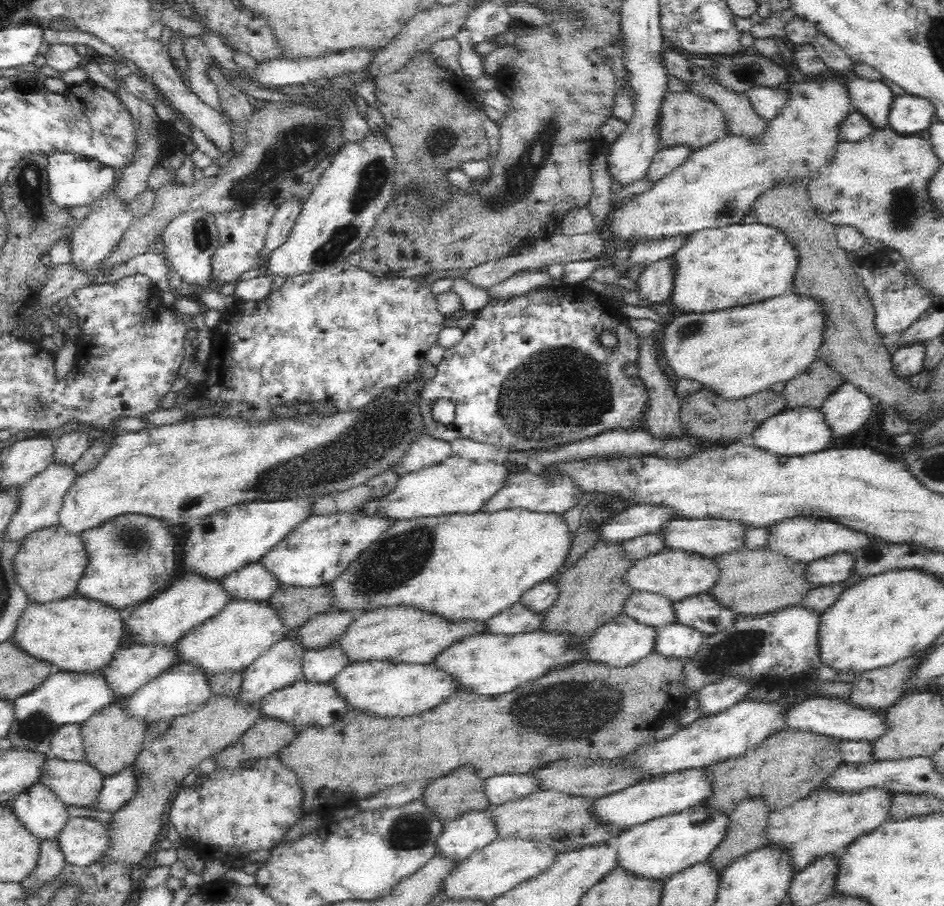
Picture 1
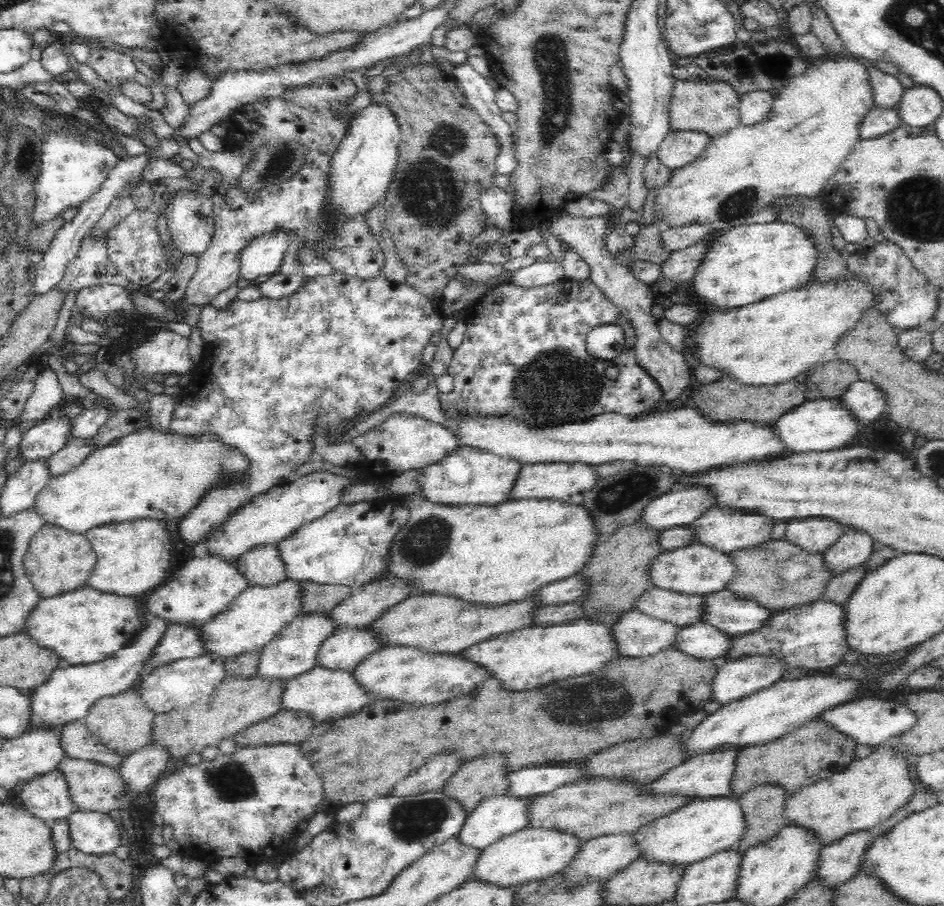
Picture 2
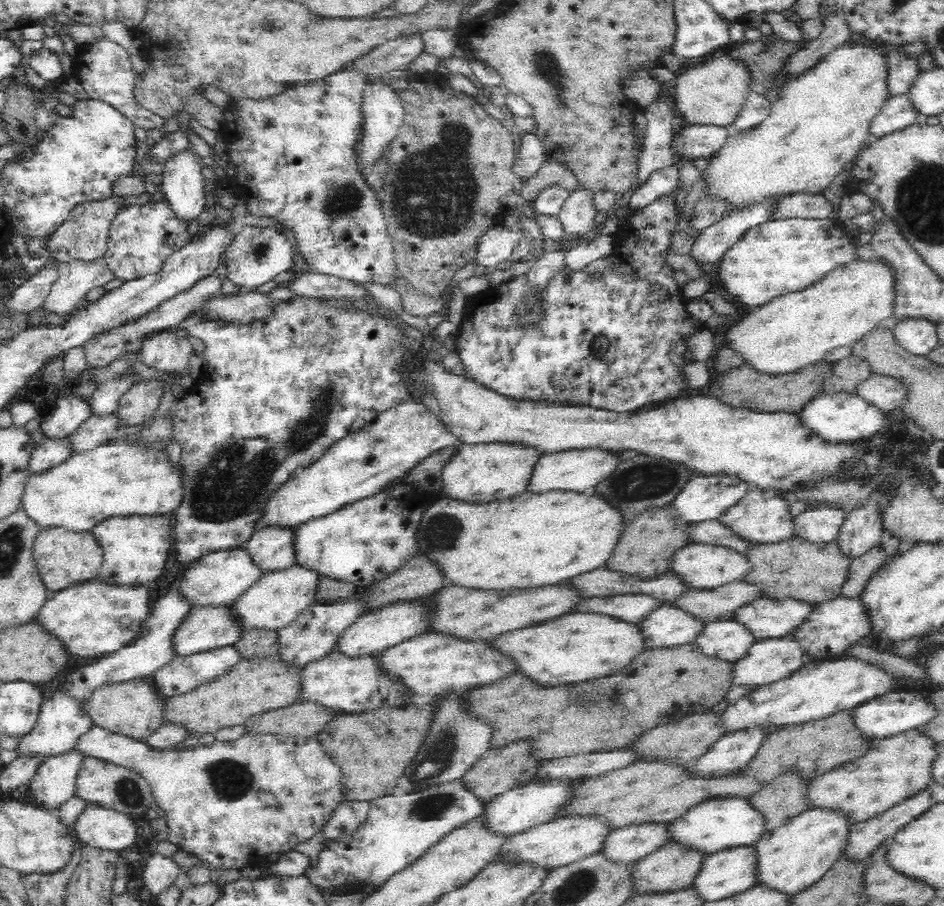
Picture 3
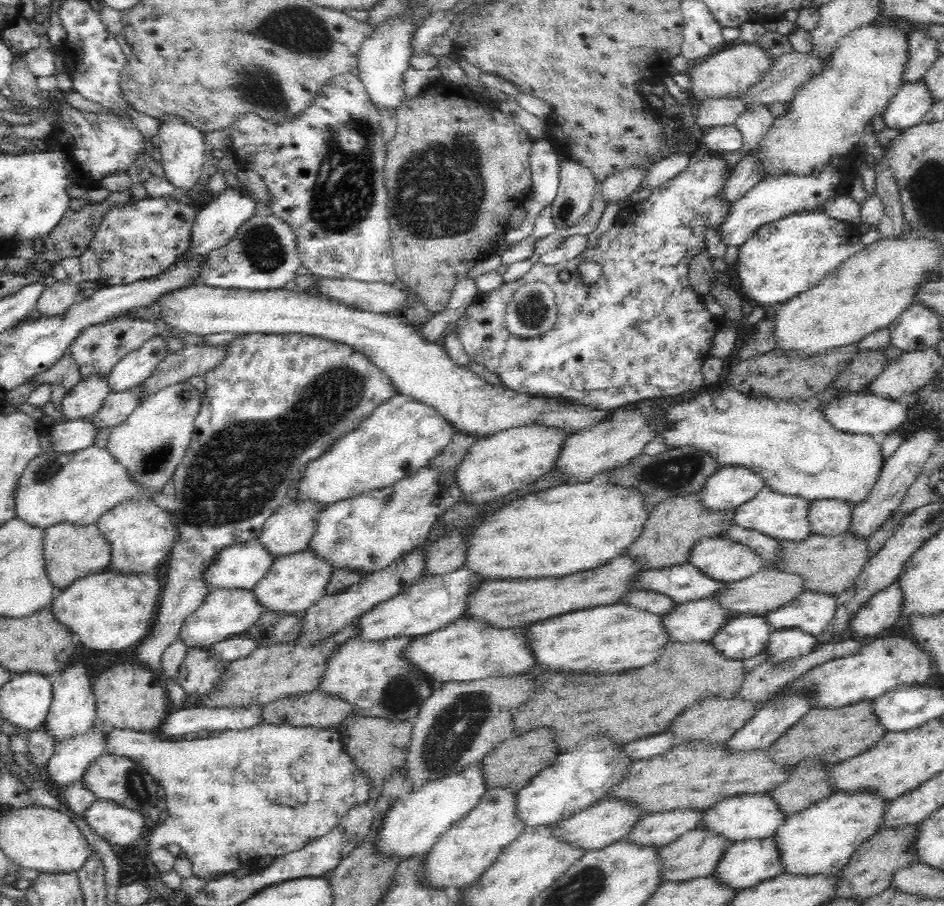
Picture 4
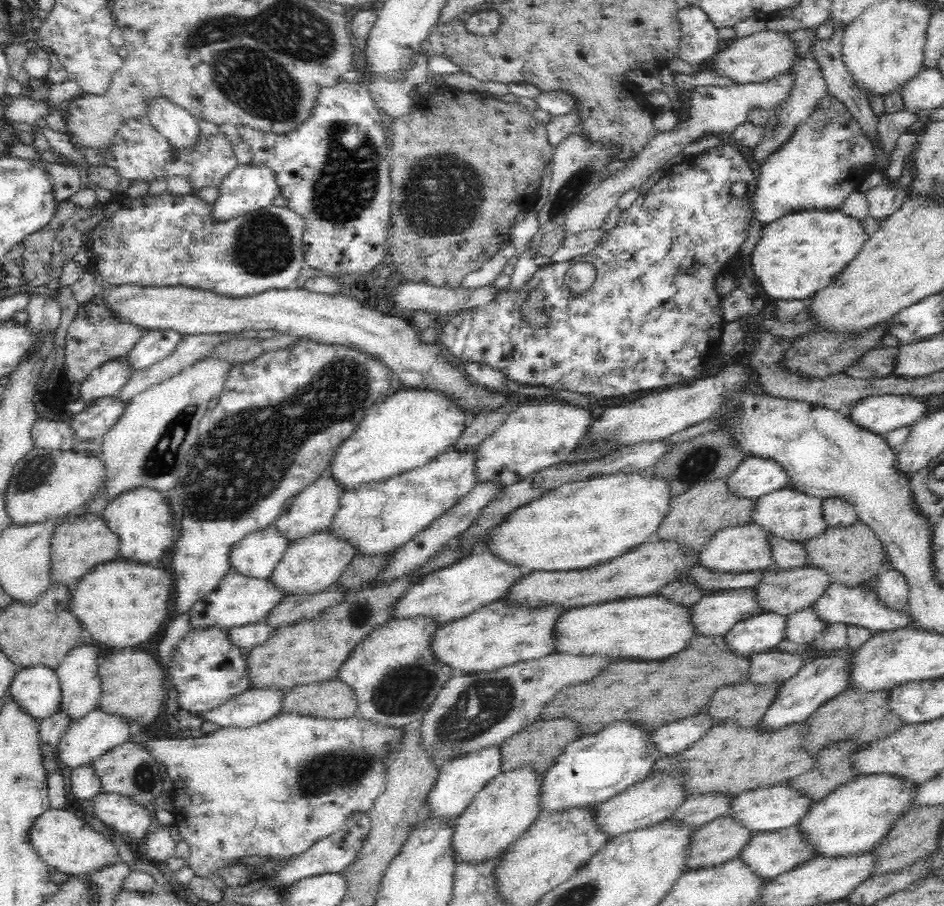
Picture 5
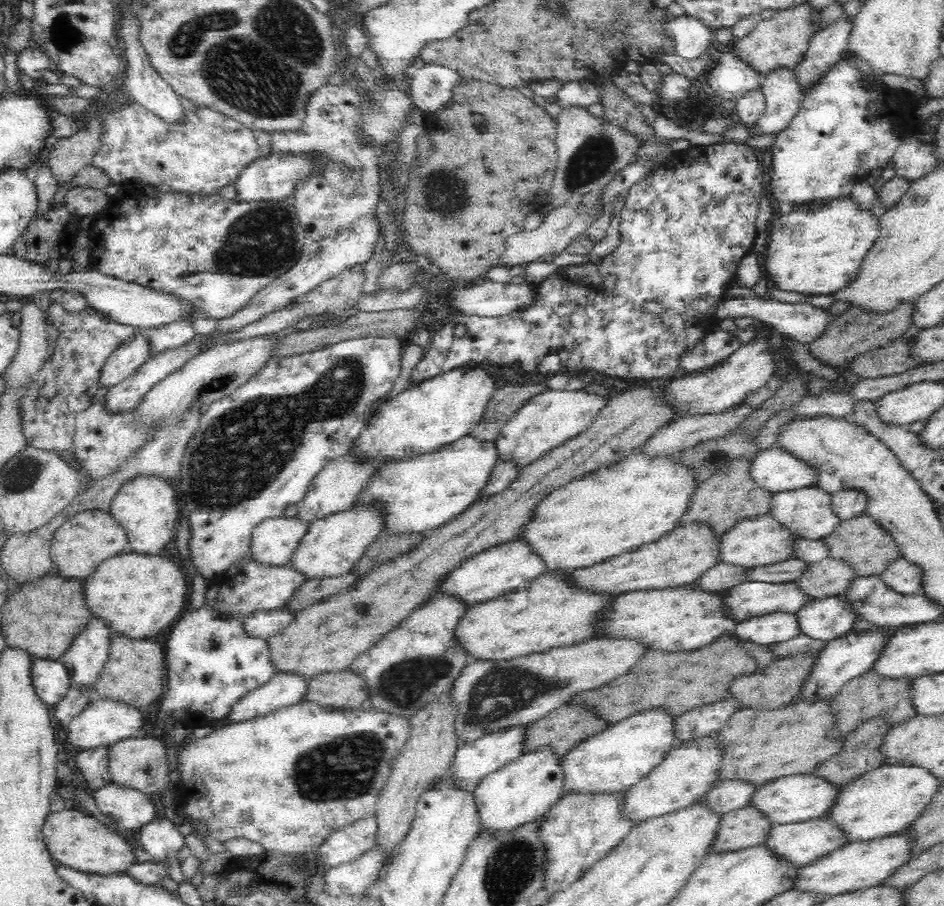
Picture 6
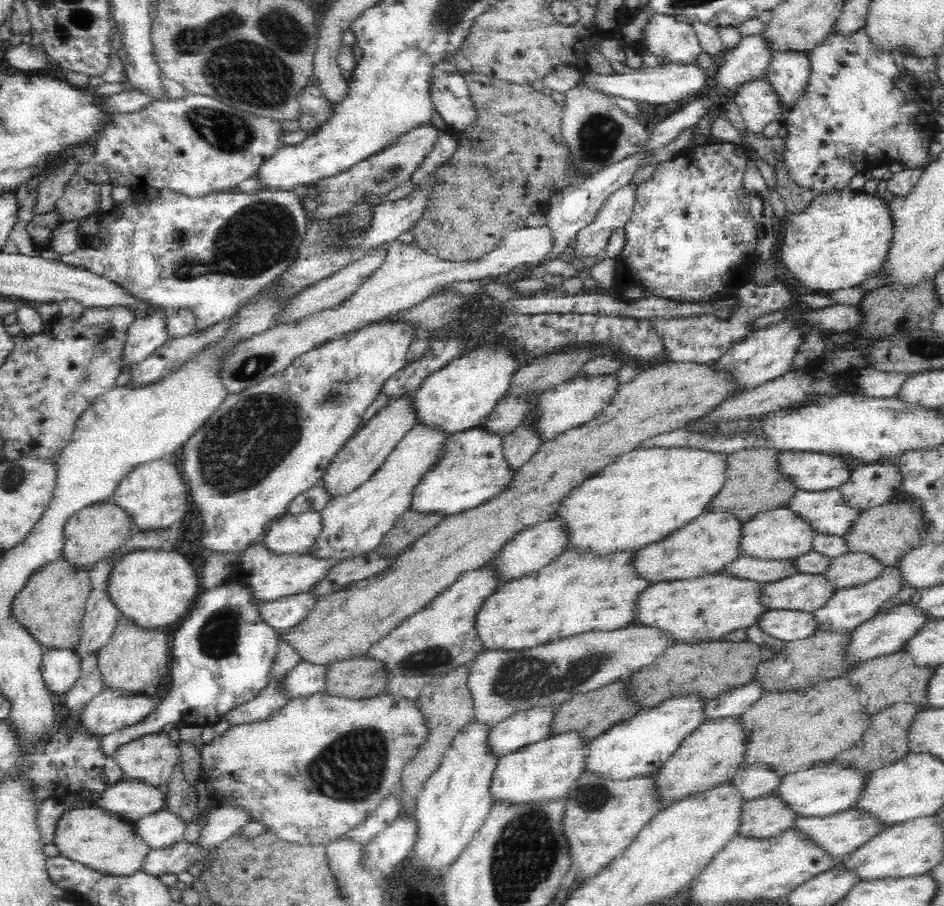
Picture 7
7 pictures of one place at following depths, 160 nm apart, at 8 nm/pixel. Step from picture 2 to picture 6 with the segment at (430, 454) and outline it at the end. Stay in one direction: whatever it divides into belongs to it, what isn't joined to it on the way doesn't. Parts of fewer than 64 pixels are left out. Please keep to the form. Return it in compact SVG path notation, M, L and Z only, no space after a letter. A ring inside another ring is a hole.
M480 364L444 371L384 400L352 449L364 457L382 457L384 462L400 461L406 455L436 450L470 435L472 428L480 424L496 389L495 376Z

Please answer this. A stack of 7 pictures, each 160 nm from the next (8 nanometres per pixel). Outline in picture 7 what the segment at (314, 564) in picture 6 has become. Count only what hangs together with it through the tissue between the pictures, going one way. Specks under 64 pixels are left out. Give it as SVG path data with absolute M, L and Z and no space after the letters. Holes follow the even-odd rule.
M420 421L397 442L384 462L352 492L334 497L320 511L323 518L322 534L316 538L310 554L342 562L378 549L384 535L394 528L396 520L412 504L414 488L444 456L446 442L453 434L438 425Z

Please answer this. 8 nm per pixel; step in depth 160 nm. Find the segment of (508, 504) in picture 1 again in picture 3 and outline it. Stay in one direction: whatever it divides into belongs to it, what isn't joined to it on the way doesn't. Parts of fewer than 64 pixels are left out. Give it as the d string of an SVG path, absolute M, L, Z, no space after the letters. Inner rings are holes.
M603 447L547 452L540 456L540 460L536 462L528 489L536 493L547 493L557 490L573 490L581 493L592 490L604 478L608 478L618 468L620 462L618 451L604 449Z

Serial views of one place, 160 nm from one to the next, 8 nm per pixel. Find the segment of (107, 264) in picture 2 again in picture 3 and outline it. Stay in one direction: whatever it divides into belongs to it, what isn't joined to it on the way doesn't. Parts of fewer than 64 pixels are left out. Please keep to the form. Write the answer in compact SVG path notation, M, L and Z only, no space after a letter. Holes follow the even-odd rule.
M101 258L94 262L71 259L68 263L59 264L57 273L42 309L58 316L70 314L80 300L86 299L90 290L114 279Z

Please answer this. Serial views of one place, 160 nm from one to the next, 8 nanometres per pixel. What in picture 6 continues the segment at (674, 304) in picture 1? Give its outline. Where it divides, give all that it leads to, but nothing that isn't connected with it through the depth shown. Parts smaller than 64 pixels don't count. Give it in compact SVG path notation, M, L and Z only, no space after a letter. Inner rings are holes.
M848 194L795 206L790 214L774 220L770 232L770 242L763 254L765 265L762 269L776 287L804 296L829 295L842 292L856 280L868 250L871 250L876 244L876 238L880 236L880 222L879 218L872 214L872 210L863 208L860 203L854 201L852 195Z

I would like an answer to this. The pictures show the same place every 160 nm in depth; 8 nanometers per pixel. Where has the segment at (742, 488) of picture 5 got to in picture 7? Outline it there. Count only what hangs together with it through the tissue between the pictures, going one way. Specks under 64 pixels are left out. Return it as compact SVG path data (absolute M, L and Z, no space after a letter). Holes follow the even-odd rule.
M780 451L780 470L784 471L799 489L808 492L838 489L852 474L843 457L824 453Z

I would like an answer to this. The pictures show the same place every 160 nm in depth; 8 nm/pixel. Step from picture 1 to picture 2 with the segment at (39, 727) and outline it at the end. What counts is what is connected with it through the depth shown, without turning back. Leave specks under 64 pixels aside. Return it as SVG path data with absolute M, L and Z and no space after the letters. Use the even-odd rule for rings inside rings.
M147 618L144 627L134 636L132 642L108 658L92 664L63 664L55 669L52 676L39 685L30 697L33 707L30 728L40 725L64 726L72 720L80 720L85 718L90 705L98 698L116 696L131 690L132 684L140 679L140 672L154 658L155 648L170 626L171 622L166 618Z

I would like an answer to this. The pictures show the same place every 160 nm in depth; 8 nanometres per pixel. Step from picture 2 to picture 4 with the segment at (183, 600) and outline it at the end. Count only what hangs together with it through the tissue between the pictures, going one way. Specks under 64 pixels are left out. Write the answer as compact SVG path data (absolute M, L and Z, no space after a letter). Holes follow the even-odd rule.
M252 539L224 548L207 573L211 589L251 590L265 578L275 556L260 539Z

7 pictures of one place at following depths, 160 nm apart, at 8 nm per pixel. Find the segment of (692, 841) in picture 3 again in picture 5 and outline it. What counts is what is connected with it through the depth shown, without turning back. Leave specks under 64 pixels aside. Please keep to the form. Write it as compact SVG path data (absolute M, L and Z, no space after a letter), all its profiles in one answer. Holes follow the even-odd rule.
M784 782L758 787L736 795L727 814L739 818L752 832L768 832L798 824L804 816L807 816L814 804L812 797L800 794L800 789L790 782Z

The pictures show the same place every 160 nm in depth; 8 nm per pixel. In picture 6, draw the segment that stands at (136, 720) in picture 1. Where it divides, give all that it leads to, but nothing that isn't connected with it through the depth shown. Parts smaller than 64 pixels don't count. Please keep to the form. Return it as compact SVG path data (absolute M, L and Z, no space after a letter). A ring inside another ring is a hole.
M112 632L107 661L94 682L95 696L124 700L141 710L146 710L152 704L158 703L162 690L164 690L164 678L166 678L164 654L164 648L149 638L135 639L126 636L126 633Z

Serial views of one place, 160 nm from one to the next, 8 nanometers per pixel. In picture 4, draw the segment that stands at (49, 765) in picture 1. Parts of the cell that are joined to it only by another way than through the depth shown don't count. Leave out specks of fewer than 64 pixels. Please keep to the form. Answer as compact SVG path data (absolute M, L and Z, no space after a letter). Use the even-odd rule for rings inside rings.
M106 753L96 758L88 766L83 776L88 787L97 799L112 800L120 806L148 814L150 808L159 800L160 786L156 779L144 768L144 765L124 755Z

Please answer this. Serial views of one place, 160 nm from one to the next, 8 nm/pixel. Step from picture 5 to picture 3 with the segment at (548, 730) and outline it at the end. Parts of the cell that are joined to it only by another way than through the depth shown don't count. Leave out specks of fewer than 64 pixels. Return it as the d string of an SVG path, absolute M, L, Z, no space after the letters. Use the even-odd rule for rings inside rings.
M515 740L503 747L491 748L472 764L472 768L464 774L468 789L476 793L480 801L490 803L496 796L532 781L539 774L542 761L532 754L532 744L528 740Z

